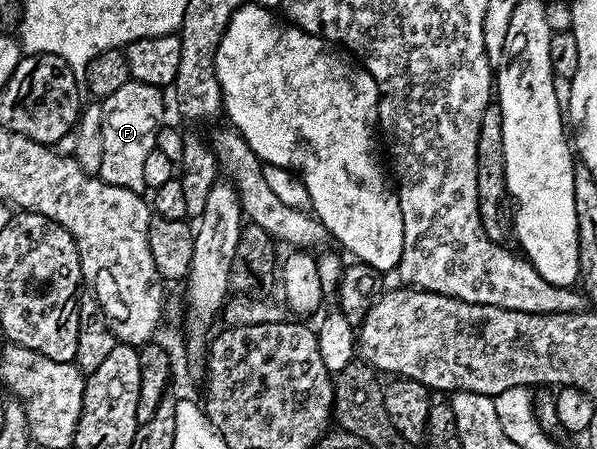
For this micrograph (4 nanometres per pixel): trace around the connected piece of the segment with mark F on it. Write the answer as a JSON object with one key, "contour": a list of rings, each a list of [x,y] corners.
{"contour":[[[129,80],[125,87],[102,98],[104,111],[101,135],[105,138],[105,152],[97,175],[105,183],[131,189],[137,194],[142,194],[147,189],[145,159],[156,149],[155,140],[165,121],[163,97],[159,93],[162,92],[158,85]]]}

